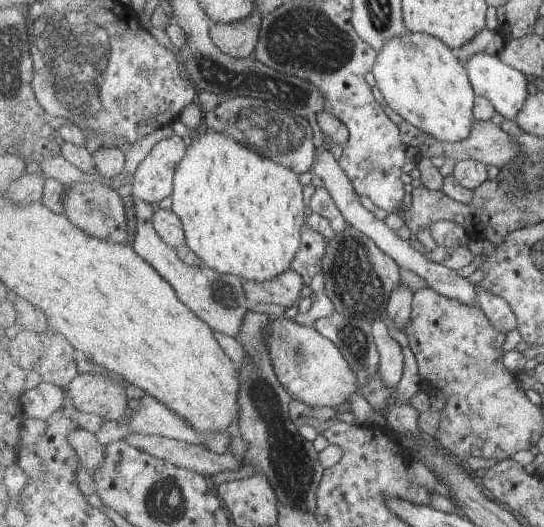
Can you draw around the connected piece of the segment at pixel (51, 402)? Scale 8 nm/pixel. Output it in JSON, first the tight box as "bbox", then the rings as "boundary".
{"bbox":[20,380,66,422],"boundary":[[[42,380],[34,389],[26,389],[20,396],[20,403],[22,404],[22,411],[27,418],[42,419],[48,422],[51,416],[55,413],[62,412],[62,409],[64,409],[66,387],[59,385],[42,385],[42,383],[47,382]]]}

